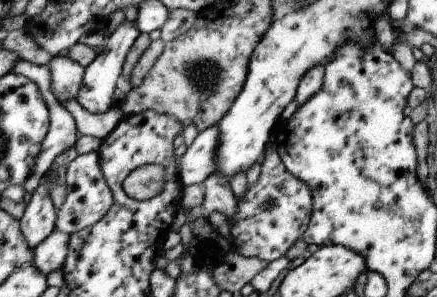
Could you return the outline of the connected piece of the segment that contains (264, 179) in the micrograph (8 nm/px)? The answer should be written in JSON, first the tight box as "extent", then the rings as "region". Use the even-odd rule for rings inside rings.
{"extent":[228,140,314,263],"region":[[[275,140],[268,145],[261,165],[259,178],[248,185],[242,199],[238,200],[239,212],[235,213],[232,221],[228,221],[239,253],[270,263],[285,256],[297,242],[303,240],[314,214],[314,195],[306,182],[287,170],[275,148]]]}

